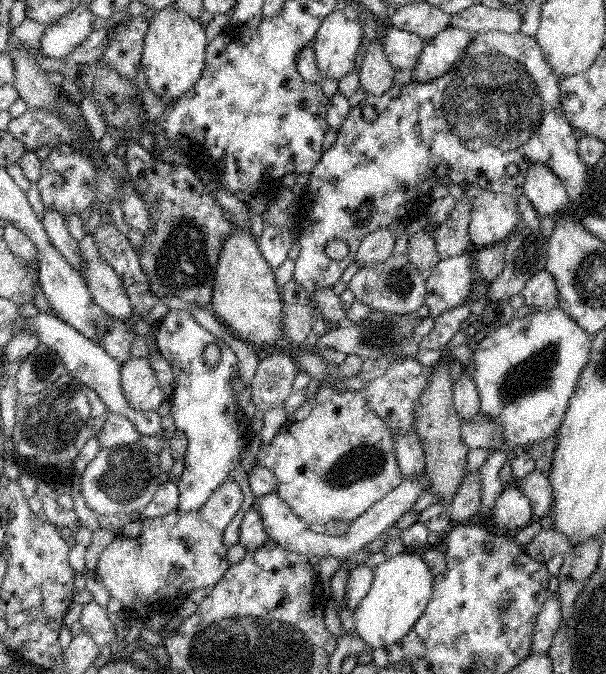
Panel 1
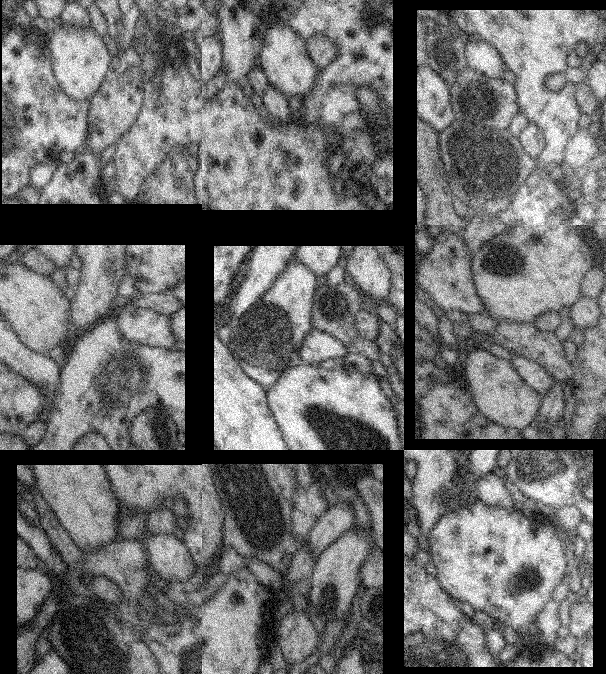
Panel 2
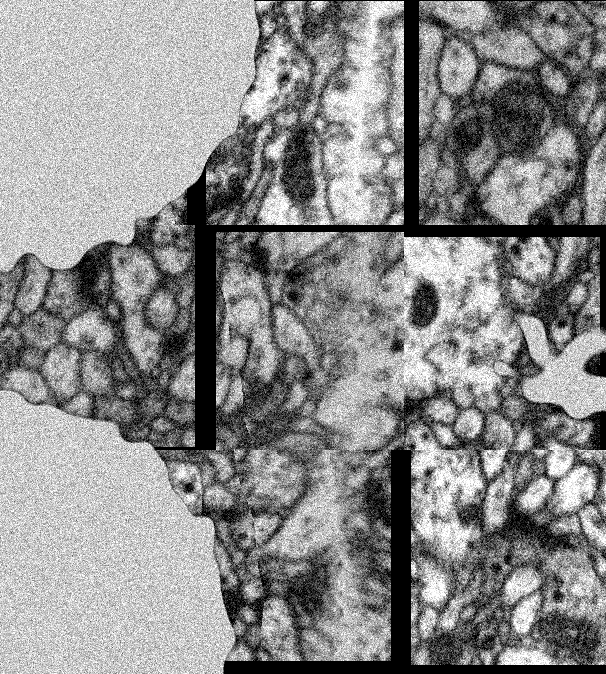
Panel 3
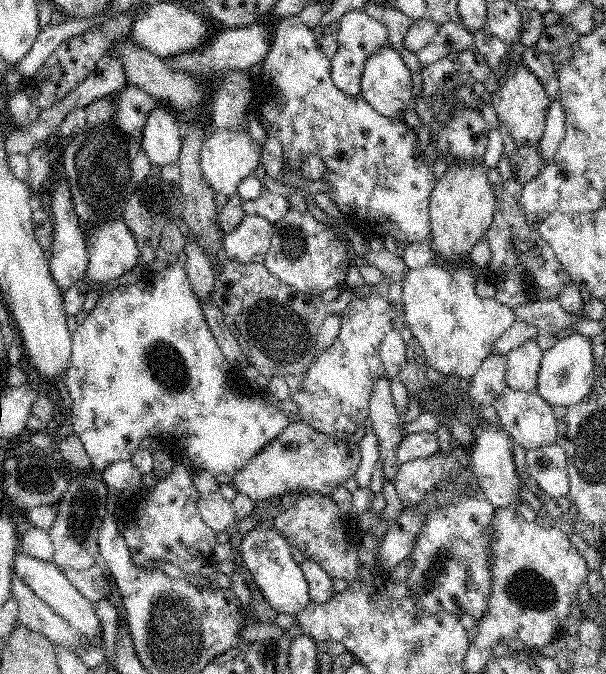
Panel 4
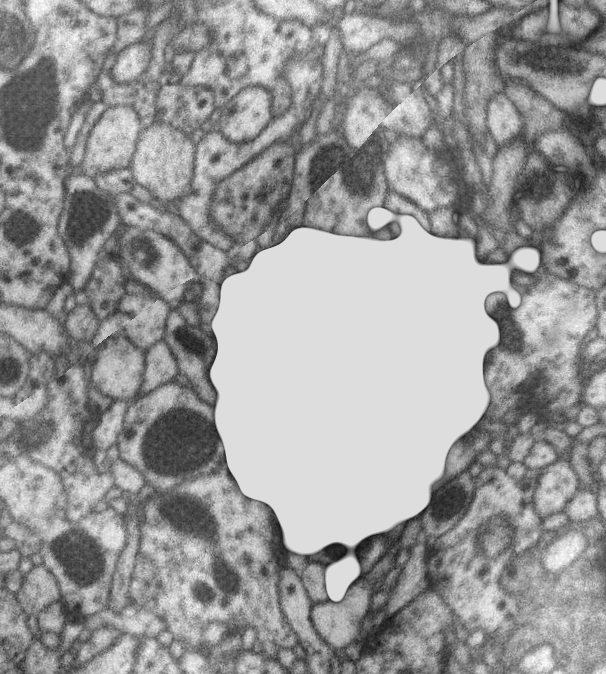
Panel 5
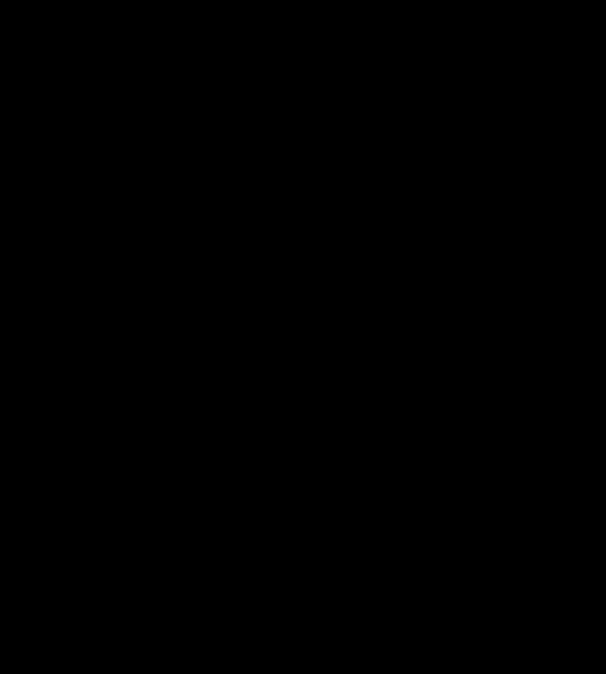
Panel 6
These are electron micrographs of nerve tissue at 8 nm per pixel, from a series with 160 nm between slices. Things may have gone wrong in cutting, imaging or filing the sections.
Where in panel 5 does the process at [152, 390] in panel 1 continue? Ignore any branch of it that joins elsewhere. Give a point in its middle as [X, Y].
[145, 322]

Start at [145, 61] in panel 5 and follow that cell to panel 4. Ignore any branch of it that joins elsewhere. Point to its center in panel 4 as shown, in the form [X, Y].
[501, 20]

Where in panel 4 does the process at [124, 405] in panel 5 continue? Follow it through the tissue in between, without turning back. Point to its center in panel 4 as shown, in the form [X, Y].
[547, 466]

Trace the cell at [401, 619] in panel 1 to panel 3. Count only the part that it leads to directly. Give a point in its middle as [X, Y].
[305, 530]

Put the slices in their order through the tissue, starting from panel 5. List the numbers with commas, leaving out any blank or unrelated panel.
5, 3, 4, 2, 1

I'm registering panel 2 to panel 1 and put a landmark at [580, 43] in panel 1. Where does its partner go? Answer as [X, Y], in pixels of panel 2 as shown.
[39, 334]

